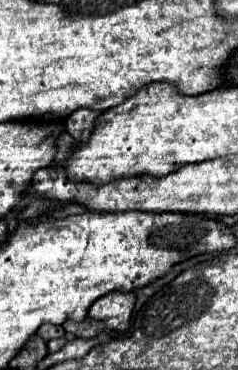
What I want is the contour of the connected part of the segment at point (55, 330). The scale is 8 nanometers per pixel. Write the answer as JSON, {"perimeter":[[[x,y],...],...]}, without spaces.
{"perimeter":[[[45,323],[45,325],[41,325],[37,333],[39,333],[39,335],[41,335],[45,341],[49,341],[49,339],[55,339],[55,337],[63,337],[63,335],[65,335],[63,327],[59,327],[59,325],[51,325],[51,323]]]}

